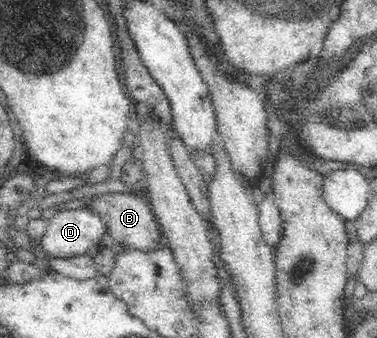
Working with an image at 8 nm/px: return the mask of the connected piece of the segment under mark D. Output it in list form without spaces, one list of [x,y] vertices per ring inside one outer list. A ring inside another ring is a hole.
[[[70,209],[57,211],[53,216],[48,217],[46,232],[39,244],[40,250],[50,258],[68,258],[76,254],[87,252],[91,246],[99,243],[105,232],[102,221],[90,213],[88,209]]]

